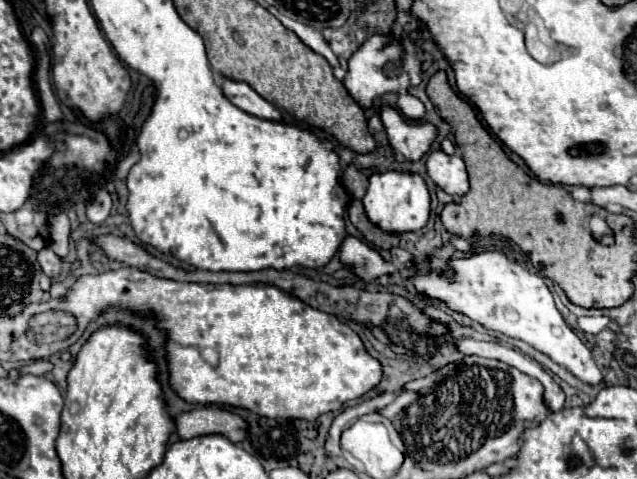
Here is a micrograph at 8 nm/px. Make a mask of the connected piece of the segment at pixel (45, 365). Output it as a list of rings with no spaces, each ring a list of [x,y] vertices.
[[[35,360],[33,364],[27,364],[27,366],[21,366],[17,372],[19,374],[35,374],[35,376],[43,376],[47,372],[51,372],[53,364],[47,362],[47,360]]]

